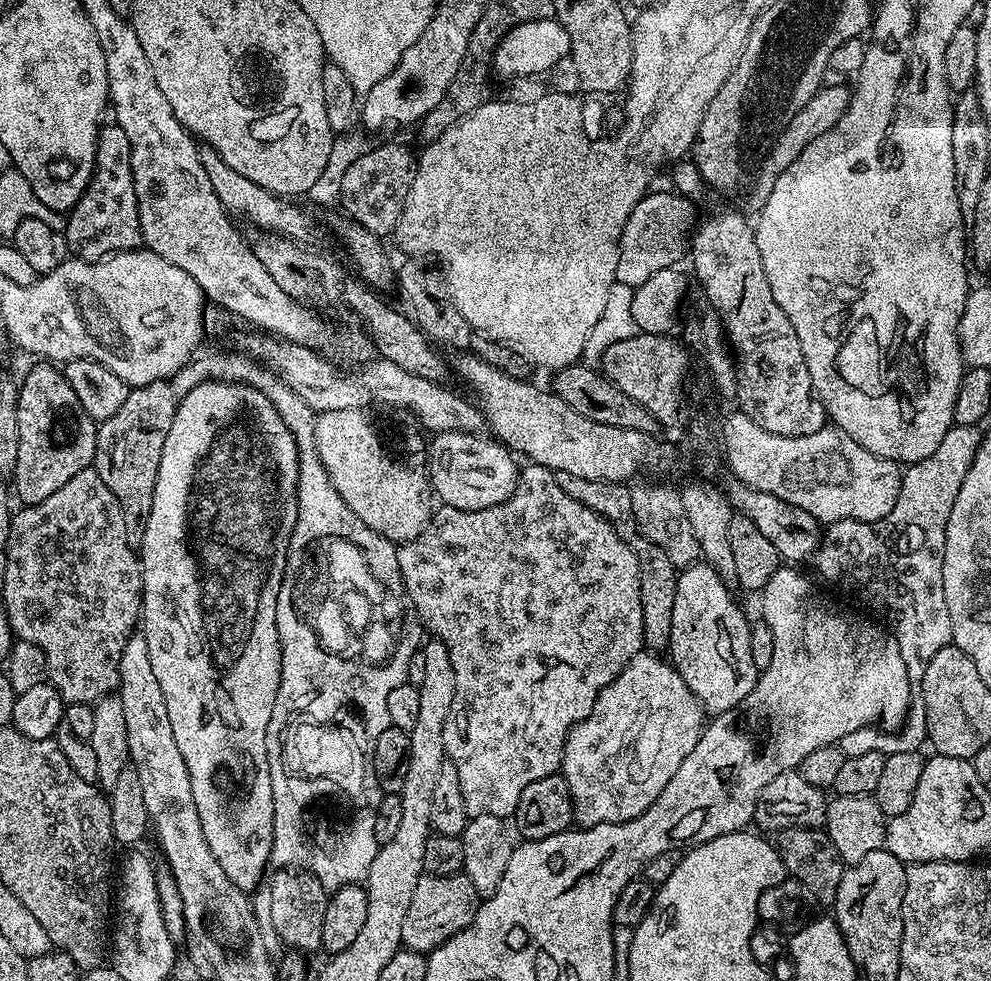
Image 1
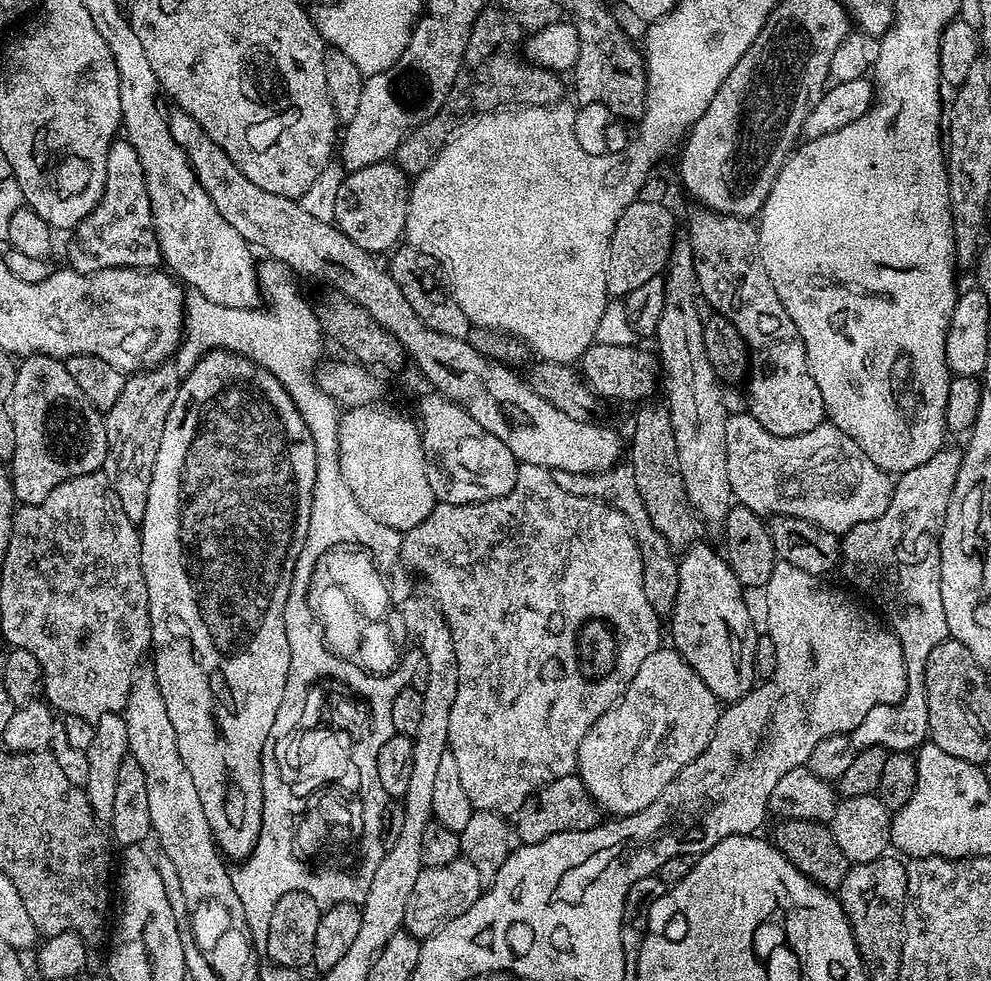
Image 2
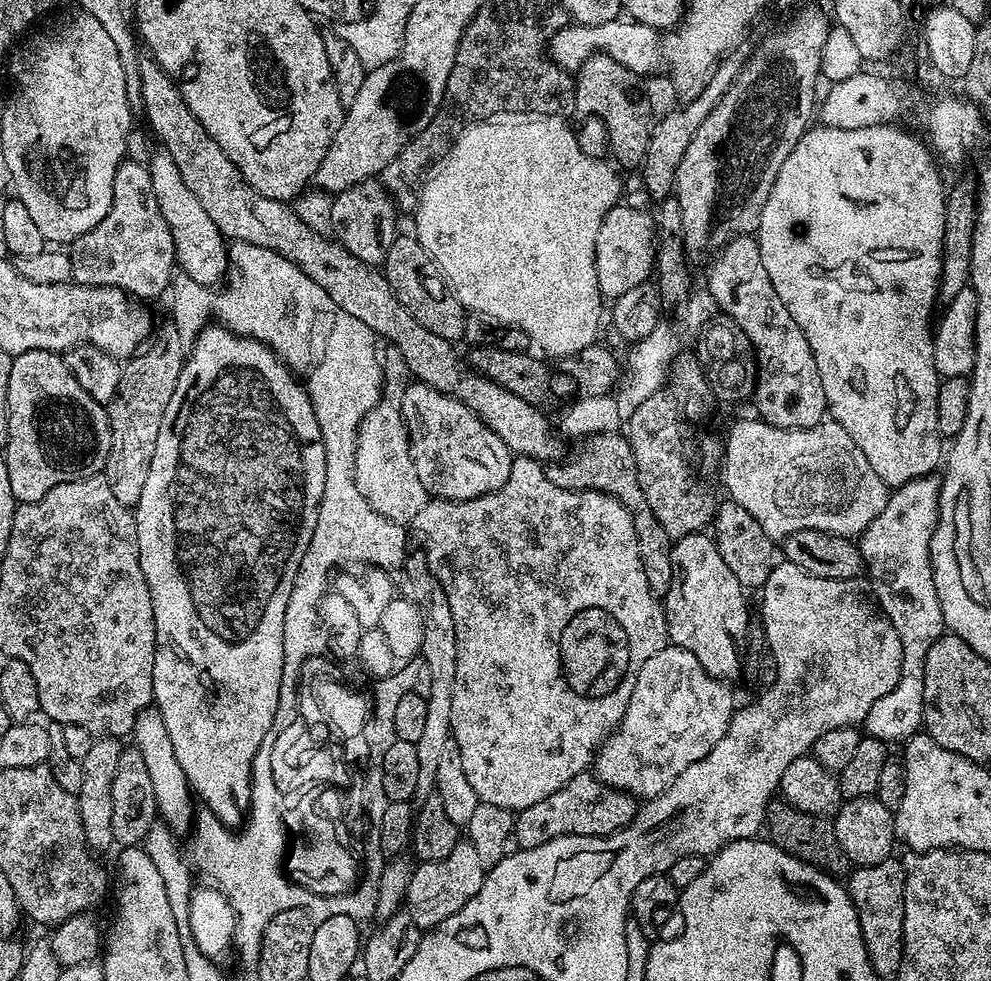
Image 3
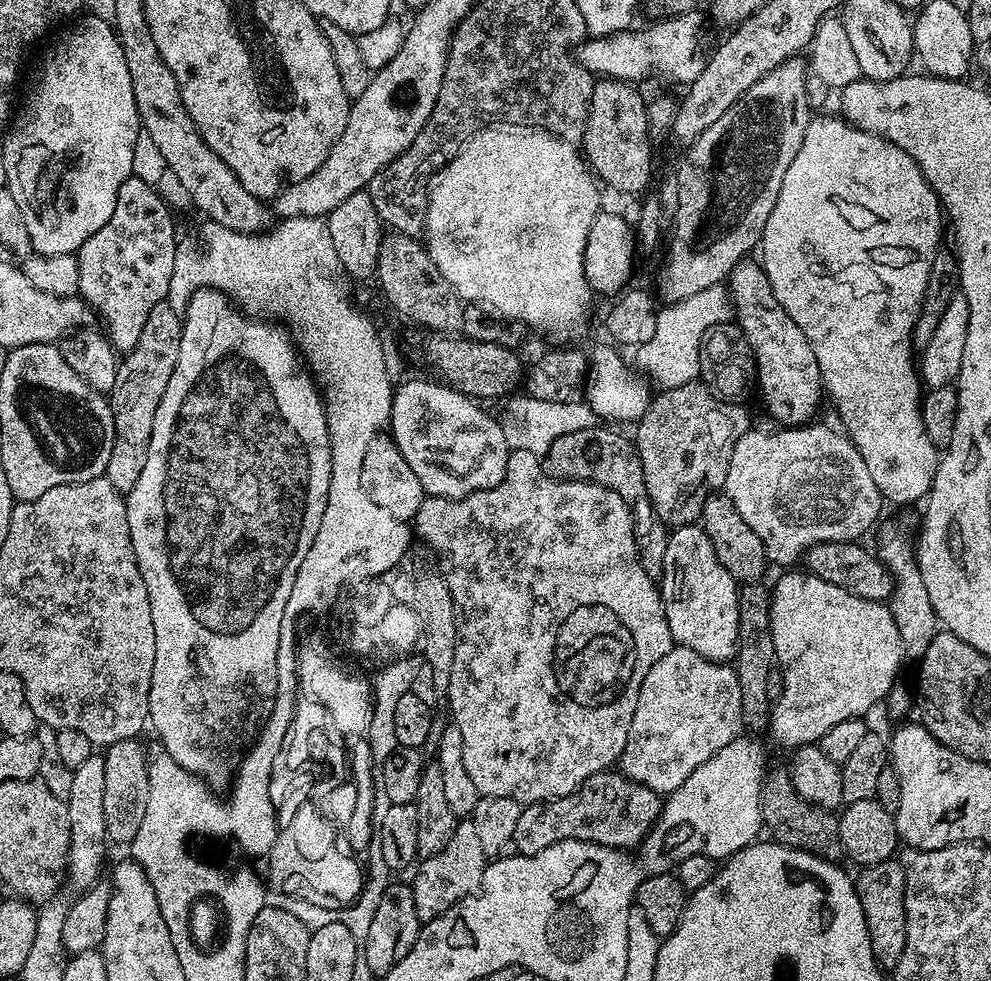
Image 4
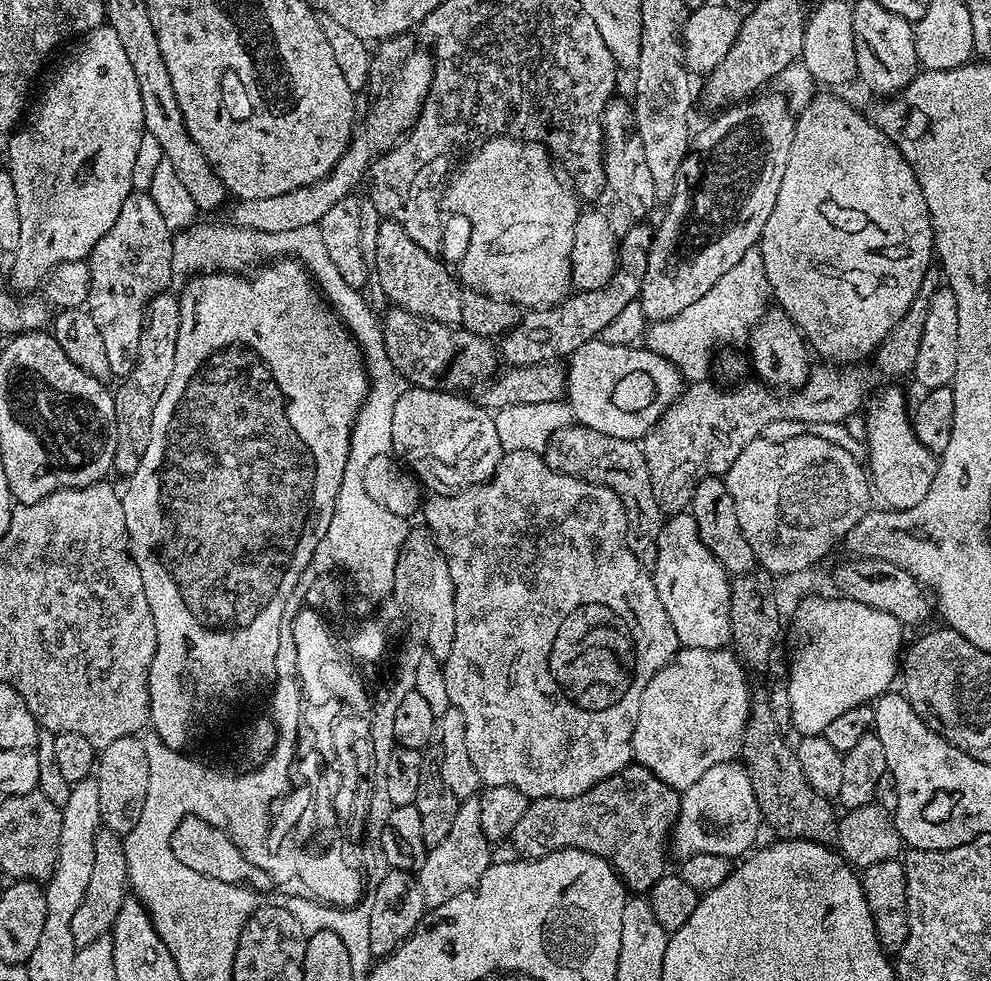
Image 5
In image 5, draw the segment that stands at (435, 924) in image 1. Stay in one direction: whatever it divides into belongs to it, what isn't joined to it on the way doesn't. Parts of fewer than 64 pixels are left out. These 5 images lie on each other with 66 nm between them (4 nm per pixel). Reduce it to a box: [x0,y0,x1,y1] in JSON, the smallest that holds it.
[418,799,493,909]

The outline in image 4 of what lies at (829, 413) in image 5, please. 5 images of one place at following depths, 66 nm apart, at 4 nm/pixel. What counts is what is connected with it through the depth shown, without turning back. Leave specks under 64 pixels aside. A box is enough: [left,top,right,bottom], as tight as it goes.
[634,382,753,525]

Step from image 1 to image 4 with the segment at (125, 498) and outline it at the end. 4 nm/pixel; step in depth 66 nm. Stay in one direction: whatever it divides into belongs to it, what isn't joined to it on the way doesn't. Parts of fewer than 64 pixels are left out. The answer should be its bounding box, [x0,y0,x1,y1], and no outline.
[106,302,183,494]

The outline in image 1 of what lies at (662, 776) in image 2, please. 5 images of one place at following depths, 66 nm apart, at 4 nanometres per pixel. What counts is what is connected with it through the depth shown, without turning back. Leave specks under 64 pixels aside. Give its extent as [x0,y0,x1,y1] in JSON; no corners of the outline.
[562,654,706,828]

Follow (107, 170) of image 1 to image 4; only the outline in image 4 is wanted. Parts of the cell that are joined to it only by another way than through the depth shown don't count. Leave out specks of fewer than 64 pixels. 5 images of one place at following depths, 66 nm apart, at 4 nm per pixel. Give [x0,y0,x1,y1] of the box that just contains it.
[74,174,178,354]

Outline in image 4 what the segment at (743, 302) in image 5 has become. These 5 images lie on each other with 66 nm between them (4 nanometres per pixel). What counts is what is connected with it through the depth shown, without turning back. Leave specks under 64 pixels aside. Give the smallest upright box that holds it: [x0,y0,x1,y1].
[634,284,734,389]

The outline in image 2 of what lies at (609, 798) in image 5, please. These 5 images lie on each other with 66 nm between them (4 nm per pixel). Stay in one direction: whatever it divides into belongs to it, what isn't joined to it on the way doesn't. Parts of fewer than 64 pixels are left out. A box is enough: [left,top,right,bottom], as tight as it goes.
[514,775,602,844]

